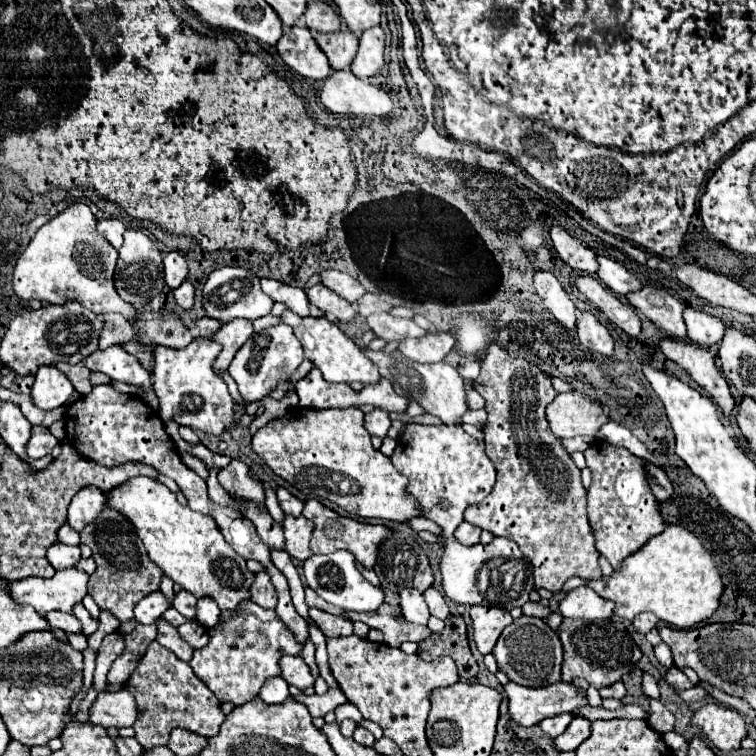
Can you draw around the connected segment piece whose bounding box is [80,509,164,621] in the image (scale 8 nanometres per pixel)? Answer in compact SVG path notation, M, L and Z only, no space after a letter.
M104 509L94 523L86 527L86 531L80 533L82 543L92 547L92 557L96 561L96 571L90 575L88 581L88 593L98 603L100 609L106 609L114 613L120 621L134 619L132 609L134 603L138 603L148 593L154 593L160 589L162 571L154 567L154 563L148 559L148 553L138 539L134 527L124 519L120 513Z

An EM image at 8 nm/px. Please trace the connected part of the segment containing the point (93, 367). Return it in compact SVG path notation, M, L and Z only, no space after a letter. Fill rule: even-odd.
M108 347L104 351L94 351L92 355L88 355L84 359L84 365L90 371L106 373L114 381L122 381L122 383L134 385L138 389L136 395L144 403L148 403L154 411L158 409L158 399L156 399L156 395L152 391L152 383L150 383L148 371L124 347Z

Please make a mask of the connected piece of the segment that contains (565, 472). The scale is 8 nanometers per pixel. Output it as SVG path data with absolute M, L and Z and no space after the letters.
M498 345L488 347L488 353L480 365L482 369L478 379L474 381L474 389L486 401L488 423L482 427L486 435L484 451L488 459L494 463L498 479L484 501L466 509L464 519L486 531L492 531L498 537L506 537L518 543L520 551L528 557L528 561L534 567L536 587L544 587L552 593L560 593L562 585L570 577L600 579L602 577L602 571L598 567L600 553L594 547L592 529L586 517L586 489L582 487L582 481L580 481L580 469L564 451L560 439L550 431L544 415L546 405L556 397L556 391L552 389L550 379L528 359L510 357Z

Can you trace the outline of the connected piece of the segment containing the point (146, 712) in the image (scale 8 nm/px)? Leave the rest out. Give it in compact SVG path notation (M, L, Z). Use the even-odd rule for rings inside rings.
M158 641L150 643L150 649L130 675L126 689L136 697L138 703L138 719L134 723L134 731L136 741L146 751L152 751L158 745L166 745L174 727L194 731L202 737L212 737L218 733L224 721L220 701L214 699L214 693L194 675L188 663L182 663L182 659L178 659L172 651L166 651L166 647L162 647Z

